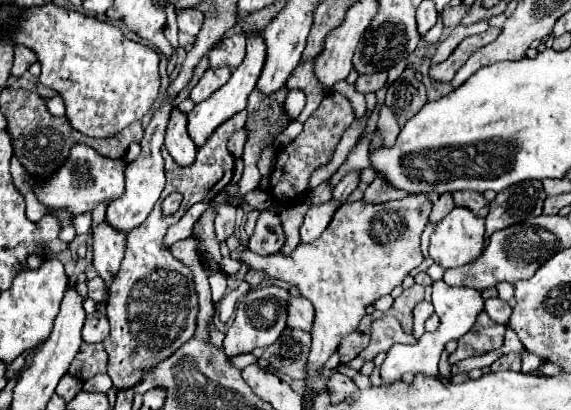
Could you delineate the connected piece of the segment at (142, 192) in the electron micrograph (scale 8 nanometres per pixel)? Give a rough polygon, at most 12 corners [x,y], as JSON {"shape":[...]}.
{"shape":[[171,106],[153,112],[143,152],[125,172],[125,194],[107,224],[143,224],[165,188],[161,146]]}

